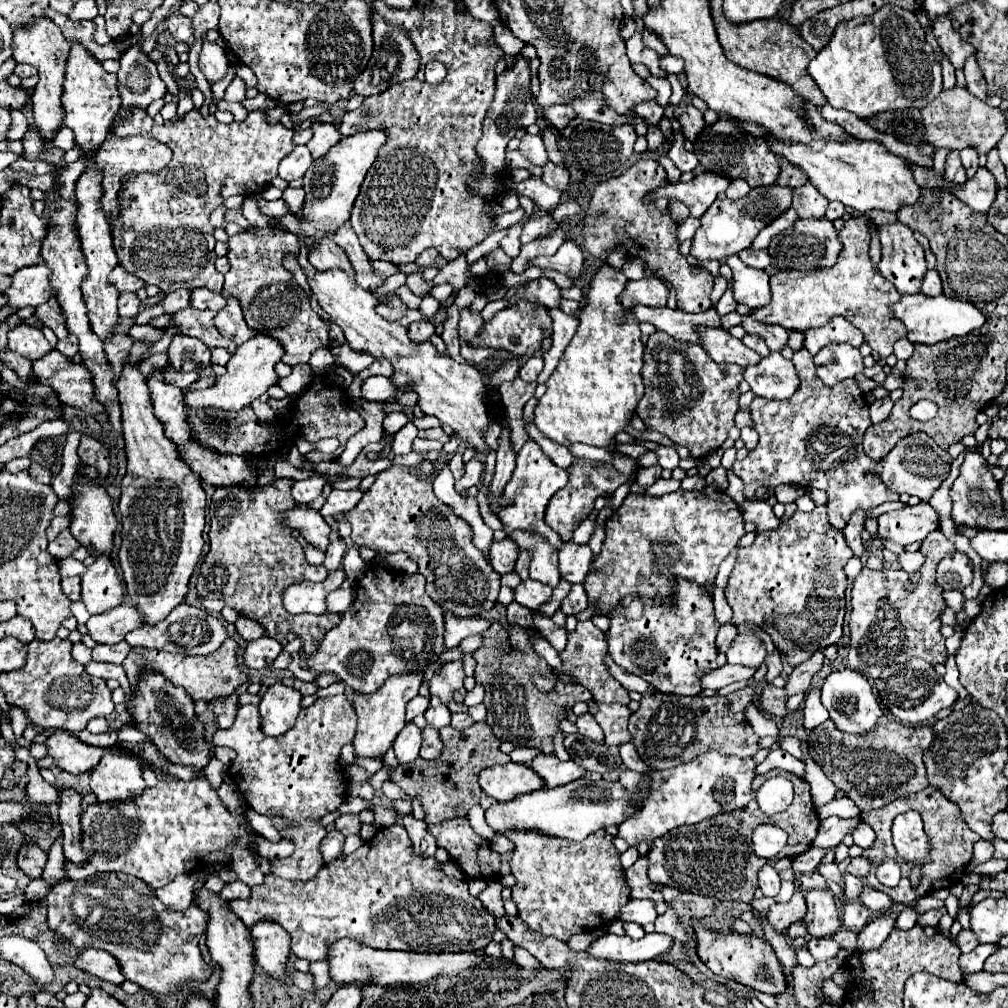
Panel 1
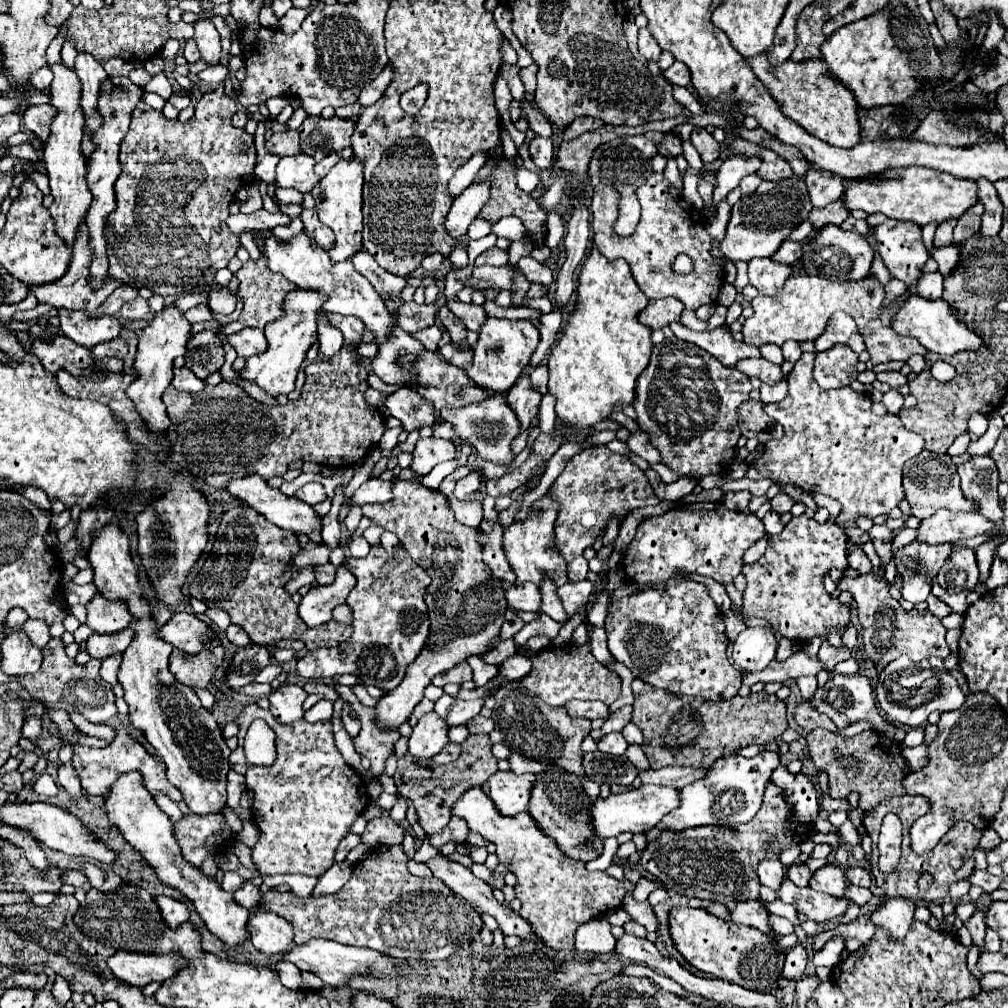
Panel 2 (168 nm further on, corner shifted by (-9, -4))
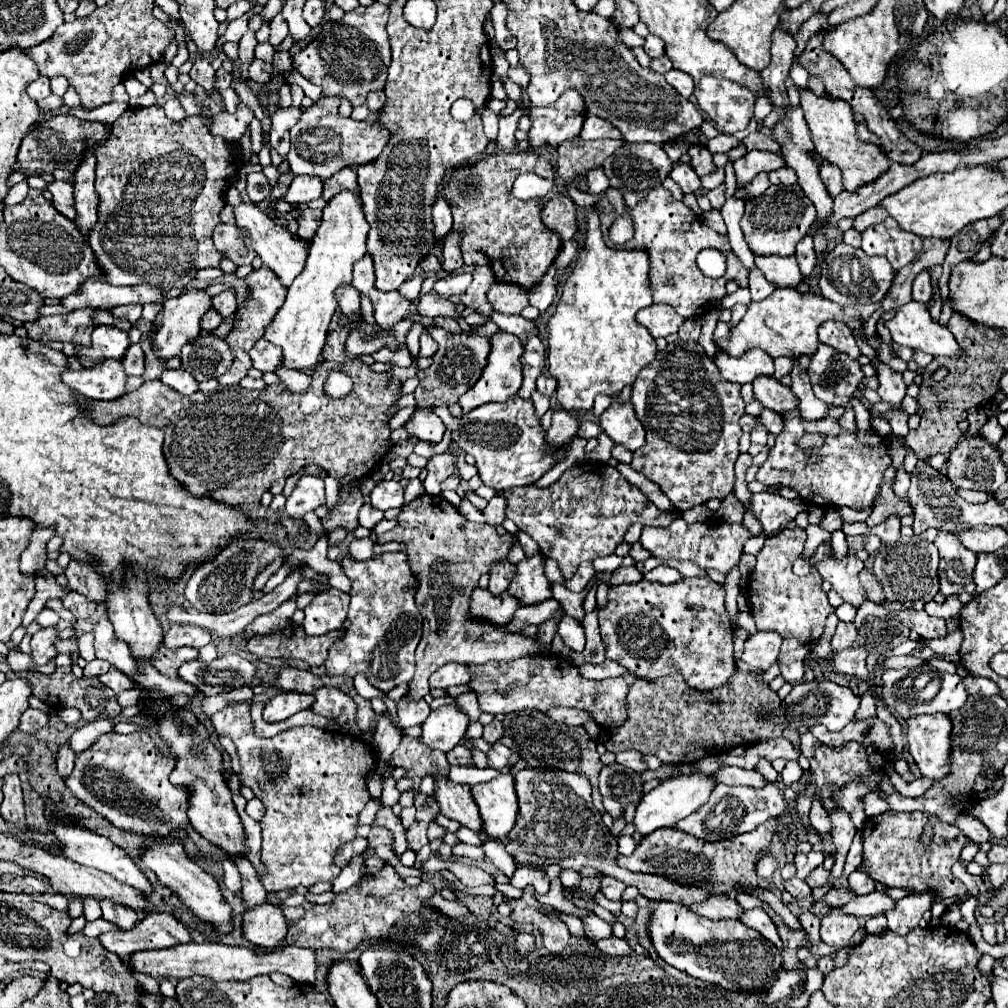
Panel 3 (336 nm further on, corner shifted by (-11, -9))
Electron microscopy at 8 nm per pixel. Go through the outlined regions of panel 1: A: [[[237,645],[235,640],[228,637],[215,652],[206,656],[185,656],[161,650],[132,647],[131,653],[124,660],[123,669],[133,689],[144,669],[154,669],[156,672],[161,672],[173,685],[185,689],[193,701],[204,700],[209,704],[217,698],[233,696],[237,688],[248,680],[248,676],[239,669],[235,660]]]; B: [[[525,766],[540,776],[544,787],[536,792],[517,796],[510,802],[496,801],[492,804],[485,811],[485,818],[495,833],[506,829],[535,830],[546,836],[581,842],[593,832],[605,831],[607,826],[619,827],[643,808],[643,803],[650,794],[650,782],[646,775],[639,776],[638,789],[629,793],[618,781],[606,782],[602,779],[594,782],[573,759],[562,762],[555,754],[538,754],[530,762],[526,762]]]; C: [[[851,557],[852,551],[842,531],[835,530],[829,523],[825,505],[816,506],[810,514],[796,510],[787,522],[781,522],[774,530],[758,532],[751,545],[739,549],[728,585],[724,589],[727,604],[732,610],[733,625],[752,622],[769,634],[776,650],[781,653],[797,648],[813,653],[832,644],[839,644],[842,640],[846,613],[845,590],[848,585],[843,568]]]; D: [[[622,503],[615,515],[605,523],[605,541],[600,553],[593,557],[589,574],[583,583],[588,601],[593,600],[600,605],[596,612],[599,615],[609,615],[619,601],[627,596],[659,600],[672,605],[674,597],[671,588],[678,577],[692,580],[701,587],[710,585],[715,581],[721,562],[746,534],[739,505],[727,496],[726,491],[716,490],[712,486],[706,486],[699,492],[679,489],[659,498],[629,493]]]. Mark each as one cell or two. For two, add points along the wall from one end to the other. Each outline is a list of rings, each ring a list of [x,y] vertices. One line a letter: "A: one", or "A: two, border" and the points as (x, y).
A: one
B: two, border (586, 774), (555, 787), (544, 787)
C: one
D: one

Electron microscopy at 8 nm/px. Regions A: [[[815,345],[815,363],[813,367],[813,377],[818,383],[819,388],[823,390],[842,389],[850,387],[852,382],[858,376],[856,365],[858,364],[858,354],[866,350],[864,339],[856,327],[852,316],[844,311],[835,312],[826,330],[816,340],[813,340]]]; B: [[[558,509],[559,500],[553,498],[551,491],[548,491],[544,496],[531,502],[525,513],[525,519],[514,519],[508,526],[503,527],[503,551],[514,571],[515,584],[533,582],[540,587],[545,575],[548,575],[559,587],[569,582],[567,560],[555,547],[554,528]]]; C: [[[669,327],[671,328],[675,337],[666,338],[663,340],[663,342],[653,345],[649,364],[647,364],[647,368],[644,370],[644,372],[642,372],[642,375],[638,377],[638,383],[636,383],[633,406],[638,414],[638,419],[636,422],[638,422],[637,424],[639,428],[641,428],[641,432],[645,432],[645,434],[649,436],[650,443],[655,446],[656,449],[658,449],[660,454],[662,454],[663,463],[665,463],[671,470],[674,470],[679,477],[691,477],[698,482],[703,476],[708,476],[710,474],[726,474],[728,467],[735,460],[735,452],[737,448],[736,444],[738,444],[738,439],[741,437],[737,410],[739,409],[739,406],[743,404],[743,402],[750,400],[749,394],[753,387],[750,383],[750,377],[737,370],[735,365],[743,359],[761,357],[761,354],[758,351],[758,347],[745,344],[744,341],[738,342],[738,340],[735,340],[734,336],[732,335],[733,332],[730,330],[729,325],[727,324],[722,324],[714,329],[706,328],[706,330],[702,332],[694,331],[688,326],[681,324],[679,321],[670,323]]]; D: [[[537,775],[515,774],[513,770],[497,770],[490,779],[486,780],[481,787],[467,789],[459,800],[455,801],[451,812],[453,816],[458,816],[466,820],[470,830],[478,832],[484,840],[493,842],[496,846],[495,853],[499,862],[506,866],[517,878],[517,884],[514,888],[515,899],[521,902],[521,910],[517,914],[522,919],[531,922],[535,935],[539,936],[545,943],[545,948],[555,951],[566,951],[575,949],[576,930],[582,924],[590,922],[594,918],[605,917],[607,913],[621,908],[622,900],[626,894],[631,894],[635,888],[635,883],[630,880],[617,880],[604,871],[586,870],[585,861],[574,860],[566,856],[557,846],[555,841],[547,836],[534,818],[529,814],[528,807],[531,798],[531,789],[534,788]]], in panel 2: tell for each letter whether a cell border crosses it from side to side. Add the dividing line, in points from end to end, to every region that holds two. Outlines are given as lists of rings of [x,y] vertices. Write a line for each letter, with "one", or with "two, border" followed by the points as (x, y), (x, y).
A: two, border (815, 353), (828, 349), (838, 343), (843, 343), (857, 354)
B: one
C: two, border (674, 337), (694, 343), (724, 365), (734, 367)
D: two, border (481, 787), (494, 806), (504, 815), (514, 815), (520, 811), (526, 811)

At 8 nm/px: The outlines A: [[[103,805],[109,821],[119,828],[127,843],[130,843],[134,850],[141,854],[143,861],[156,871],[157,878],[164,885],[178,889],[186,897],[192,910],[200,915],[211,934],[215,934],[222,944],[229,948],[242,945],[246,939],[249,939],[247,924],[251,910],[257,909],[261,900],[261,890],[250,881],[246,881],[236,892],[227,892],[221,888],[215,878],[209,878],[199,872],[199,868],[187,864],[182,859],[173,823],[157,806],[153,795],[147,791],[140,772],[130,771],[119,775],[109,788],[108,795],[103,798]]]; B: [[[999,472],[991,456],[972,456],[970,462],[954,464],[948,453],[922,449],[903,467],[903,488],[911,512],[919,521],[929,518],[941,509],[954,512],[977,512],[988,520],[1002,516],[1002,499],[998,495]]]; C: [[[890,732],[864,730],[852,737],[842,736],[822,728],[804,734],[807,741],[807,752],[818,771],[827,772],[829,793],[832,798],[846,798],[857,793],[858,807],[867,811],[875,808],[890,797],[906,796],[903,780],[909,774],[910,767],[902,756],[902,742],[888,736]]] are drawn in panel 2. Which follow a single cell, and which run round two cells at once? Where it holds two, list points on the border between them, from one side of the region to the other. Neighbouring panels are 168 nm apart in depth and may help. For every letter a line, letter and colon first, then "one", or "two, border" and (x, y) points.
A: two, border (233, 893), (233, 898), (250, 911)
B: two, border (957, 466), (961, 493), (973, 502), (977, 511)
C: one

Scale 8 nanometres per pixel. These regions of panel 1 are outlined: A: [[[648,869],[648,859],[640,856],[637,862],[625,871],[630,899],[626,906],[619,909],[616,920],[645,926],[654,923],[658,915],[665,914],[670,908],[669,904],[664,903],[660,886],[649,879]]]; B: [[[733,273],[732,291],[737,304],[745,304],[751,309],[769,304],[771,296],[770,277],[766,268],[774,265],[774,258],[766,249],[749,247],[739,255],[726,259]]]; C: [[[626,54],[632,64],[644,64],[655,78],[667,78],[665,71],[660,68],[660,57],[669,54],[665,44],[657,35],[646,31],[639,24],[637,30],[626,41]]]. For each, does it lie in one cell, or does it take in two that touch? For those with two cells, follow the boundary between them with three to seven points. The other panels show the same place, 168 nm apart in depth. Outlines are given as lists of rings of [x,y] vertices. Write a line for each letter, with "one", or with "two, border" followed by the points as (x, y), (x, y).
A: two, border (630, 899), (650, 899), (653, 902), (657, 915)
B: two, border (737, 255), (747, 264), (764, 269)
C: two, border (643, 28), (641, 31), (643, 42), (660, 56)

